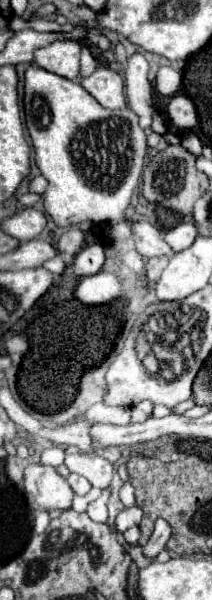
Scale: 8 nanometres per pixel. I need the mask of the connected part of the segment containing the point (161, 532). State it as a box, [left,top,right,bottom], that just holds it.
[142,518,170,560]

